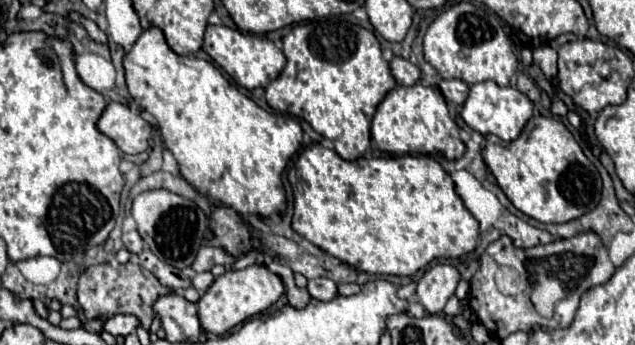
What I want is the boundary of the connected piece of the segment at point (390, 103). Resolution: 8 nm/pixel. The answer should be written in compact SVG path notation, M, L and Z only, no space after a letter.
M413 84L409 88L397 86L385 96L373 116L371 138L379 150L389 154L443 154L447 160L455 160L465 154L459 126L449 116L445 98L435 88L423 84Z

